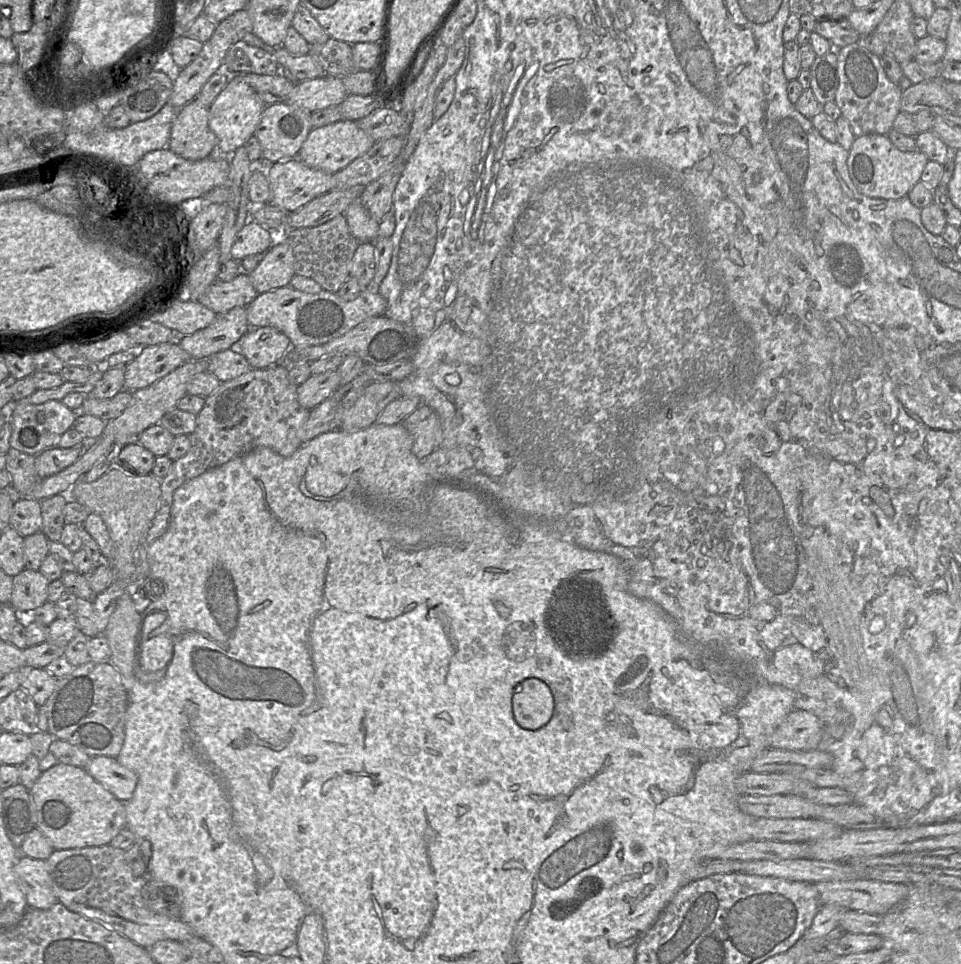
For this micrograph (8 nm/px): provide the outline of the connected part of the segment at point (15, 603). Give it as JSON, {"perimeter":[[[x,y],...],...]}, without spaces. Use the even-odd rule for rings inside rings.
{"perimeter":[[[25,568],[12,579],[10,604],[22,617],[27,617],[47,601],[50,581],[39,570]]]}

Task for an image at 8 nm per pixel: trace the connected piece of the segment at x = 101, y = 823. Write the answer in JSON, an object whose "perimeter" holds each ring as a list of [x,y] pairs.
{"perimeter":[[[57,763],[41,773],[29,792],[36,806],[36,828],[55,850],[109,845],[126,827],[125,804],[82,767]]]}

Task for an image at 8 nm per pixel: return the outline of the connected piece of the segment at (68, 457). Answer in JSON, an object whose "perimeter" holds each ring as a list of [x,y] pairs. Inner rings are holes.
{"perimeter":[[[85,440],[70,448],[50,447],[35,455],[35,469],[41,478],[56,474],[73,464],[85,450]]]}

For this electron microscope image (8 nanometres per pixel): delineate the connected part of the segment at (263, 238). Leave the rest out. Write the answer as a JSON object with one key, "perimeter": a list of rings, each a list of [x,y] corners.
{"perimeter":[[[249,220],[237,233],[231,248],[232,258],[241,261],[247,256],[266,253],[276,241],[276,236],[254,220]]]}

